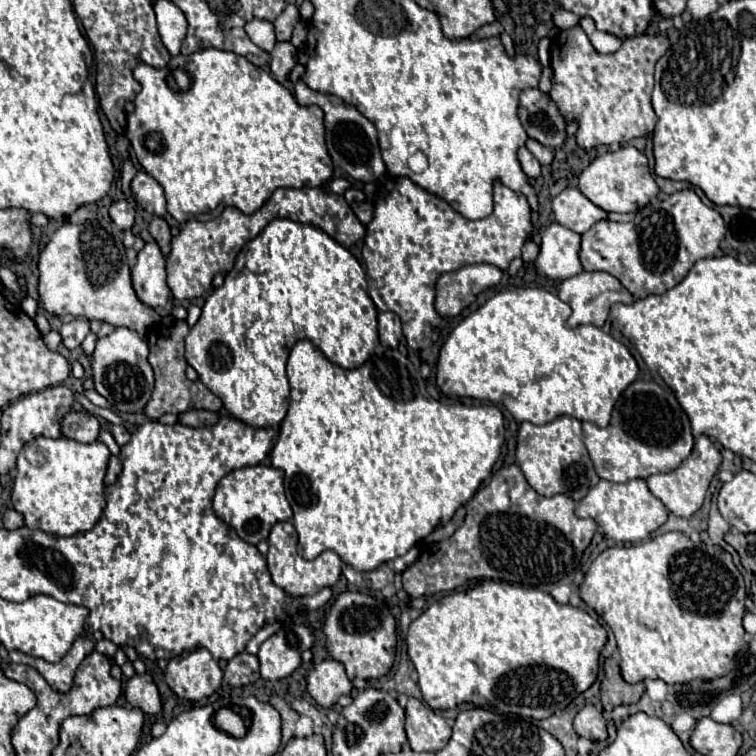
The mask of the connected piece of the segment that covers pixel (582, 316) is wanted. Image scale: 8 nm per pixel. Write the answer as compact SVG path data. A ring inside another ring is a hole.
M580 272L572 278L562 280L558 296L562 302L566 302L572 308L572 314L568 318L570 326L582 326L582 324L592 324L592 326L602 326L608 318L610 306L616 302L622 304L632 304L634 298L632 294L620 284L618 278L606 274L606 272Z

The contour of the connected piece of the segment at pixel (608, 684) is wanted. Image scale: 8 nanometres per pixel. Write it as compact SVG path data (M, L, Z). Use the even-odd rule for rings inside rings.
M608 658L604 662L604 680L601 682L600 694L604 710L608 711L618 704L637 703L645 691L644 682L628 684L620 676L618 662L614 658Z

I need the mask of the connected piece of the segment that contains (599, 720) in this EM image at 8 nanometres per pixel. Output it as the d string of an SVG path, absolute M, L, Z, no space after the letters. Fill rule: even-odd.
M586 704L574 718L574 730L578 736L582 738L590 738L590 740L606 740L608 732L606 732L606 720L602 716L602 712L598 708L594 708L592 704Z

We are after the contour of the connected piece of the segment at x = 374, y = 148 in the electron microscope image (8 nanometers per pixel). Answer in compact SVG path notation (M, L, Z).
M302 80L296 82L294 96L296 96L296 100L298 100L300 106L316 104L316 106L320 106L324 110L324 126L326 126L326 148L328 148L328 154L330 154L332 162L336 166L340 166L348 176L352 176L358 182L374 182L374 180L378 180L378 176L382 176L386 172L386 166L382 162L380 148L378 148L376 128L354 106L344 104L344 100L340 100L338 96L314 92Z

